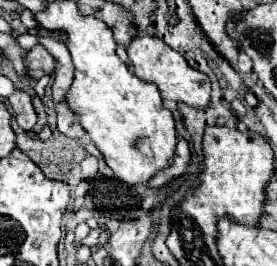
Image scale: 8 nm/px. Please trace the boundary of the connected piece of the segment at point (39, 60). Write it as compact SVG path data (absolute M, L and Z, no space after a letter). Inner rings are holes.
M39 44L25 54L25 68L33 80L39 80L41 76L51 76L55 72L57 60Z

